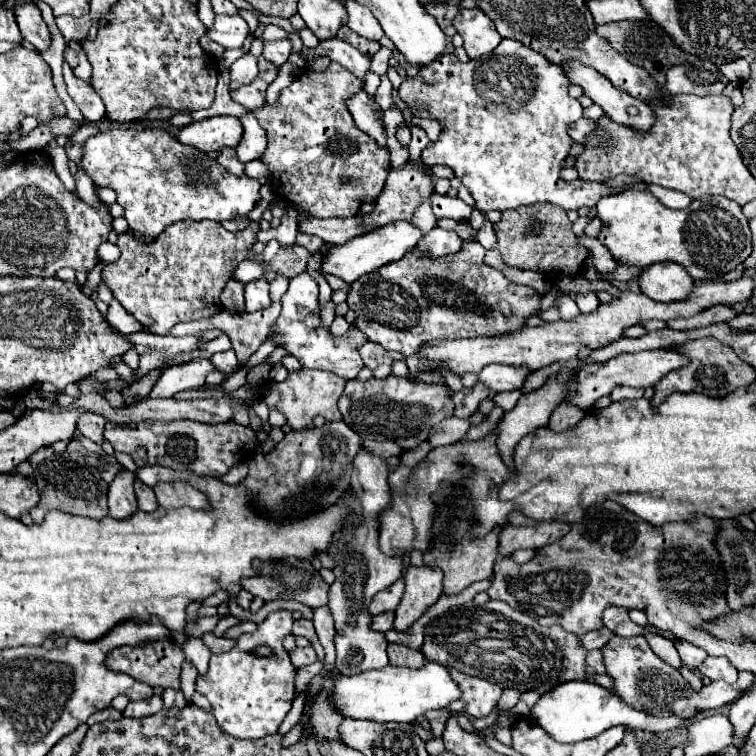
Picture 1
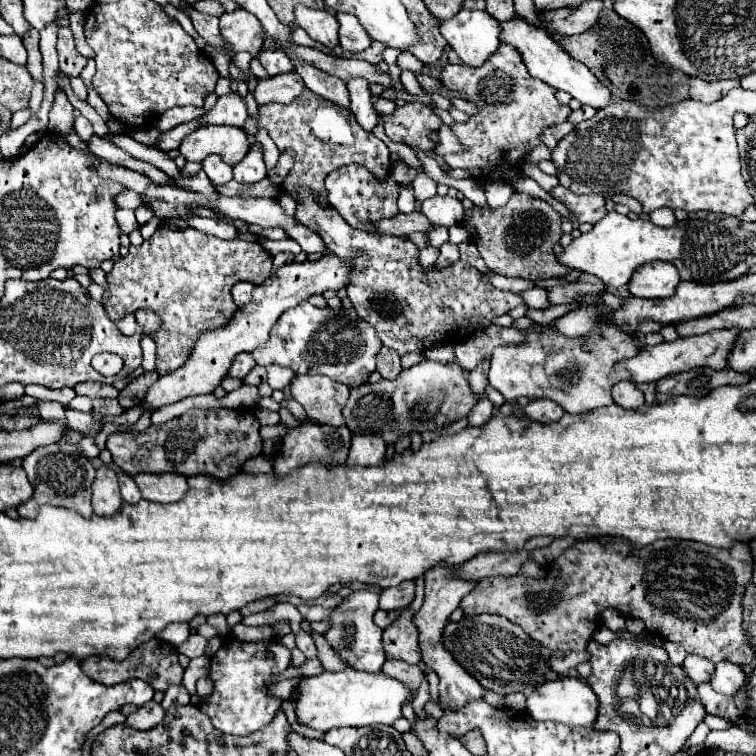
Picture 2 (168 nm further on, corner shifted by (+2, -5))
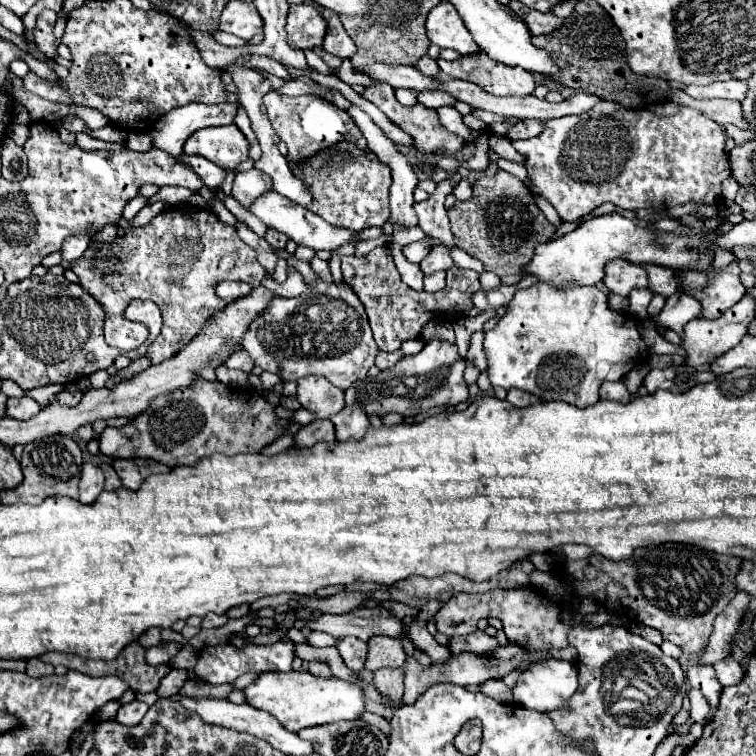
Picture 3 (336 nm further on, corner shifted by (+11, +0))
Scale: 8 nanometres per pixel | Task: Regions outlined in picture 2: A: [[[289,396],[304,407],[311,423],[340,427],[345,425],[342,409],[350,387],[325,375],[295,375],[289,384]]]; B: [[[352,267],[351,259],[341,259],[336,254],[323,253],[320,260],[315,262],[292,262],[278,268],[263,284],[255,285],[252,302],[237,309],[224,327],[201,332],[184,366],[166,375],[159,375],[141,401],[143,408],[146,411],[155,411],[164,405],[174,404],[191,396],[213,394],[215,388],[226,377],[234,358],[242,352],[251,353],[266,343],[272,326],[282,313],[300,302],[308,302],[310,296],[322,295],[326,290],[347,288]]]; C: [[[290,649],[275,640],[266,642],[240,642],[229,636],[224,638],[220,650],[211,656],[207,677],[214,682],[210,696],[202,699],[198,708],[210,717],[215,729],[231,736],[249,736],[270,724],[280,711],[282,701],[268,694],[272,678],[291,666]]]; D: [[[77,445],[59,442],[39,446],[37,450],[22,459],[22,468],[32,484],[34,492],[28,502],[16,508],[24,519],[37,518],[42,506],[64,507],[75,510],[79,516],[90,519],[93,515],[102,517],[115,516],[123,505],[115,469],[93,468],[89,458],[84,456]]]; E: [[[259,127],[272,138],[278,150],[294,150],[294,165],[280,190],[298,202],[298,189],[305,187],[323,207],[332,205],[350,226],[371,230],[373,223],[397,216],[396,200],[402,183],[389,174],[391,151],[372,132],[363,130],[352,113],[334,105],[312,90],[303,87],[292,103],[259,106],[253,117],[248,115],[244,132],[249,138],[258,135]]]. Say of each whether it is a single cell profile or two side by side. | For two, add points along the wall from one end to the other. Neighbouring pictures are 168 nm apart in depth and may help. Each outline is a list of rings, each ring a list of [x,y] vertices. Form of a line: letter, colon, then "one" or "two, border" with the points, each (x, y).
A: one
B: one
C: one
D: two, border (96, 470), (90, 490), (90, 501), (94, 514)
E: two, border (389, 175), (377, 179), (358, 163), (341, 165), (324, 179), (329, 204)

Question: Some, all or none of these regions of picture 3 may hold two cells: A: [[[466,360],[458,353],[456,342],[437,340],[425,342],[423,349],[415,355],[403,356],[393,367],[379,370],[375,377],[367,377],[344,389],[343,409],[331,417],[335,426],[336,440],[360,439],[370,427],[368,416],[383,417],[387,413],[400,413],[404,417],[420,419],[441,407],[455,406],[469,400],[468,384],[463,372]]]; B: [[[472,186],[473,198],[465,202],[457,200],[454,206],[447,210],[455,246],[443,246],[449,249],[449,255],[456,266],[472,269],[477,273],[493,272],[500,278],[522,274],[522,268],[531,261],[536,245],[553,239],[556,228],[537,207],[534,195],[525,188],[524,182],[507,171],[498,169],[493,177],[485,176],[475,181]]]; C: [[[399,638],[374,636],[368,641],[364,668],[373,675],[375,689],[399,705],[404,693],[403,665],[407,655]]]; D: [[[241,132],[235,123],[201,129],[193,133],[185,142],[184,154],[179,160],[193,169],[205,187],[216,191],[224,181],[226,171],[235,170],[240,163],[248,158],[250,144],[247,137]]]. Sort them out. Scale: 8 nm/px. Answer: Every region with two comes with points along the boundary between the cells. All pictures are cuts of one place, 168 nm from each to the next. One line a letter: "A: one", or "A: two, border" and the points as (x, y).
A: two, border (346, 405), (359, 403), (367, 416)
B: two, border (455, 246), (459, 246), (474, 256), (485, 270)
C: two, border (401, 668), (379, 668), (374, 673)
D: two, border (184, 154), (204, 156), (226, 170)

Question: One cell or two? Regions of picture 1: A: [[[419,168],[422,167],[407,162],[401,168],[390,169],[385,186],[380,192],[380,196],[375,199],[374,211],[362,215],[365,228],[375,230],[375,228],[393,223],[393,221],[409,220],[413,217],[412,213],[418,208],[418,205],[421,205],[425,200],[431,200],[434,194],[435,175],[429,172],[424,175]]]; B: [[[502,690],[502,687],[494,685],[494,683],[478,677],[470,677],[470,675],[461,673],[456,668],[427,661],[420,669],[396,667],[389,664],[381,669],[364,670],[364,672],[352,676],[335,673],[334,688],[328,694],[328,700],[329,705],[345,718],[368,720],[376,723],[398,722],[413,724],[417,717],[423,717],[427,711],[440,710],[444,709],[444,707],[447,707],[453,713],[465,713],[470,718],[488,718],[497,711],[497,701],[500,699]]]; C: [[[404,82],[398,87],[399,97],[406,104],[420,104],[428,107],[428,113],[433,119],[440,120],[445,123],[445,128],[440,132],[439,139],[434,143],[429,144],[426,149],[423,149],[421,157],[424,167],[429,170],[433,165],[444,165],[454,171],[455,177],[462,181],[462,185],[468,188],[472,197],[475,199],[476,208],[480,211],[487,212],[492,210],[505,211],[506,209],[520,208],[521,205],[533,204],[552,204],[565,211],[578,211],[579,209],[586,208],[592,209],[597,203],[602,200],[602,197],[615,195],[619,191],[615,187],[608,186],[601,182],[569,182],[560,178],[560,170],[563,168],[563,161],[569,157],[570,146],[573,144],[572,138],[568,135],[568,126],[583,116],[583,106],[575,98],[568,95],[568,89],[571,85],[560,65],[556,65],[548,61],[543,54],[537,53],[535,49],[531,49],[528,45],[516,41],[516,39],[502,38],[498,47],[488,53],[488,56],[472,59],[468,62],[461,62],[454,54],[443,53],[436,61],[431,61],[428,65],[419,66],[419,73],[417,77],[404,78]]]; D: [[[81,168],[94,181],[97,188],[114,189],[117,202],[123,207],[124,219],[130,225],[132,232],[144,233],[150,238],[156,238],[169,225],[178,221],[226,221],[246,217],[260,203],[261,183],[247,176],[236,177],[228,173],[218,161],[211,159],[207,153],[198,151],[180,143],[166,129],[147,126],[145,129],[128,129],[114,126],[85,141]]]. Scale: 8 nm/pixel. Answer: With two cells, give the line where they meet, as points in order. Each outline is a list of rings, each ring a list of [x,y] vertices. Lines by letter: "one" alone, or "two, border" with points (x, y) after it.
A: one
B: two, border (447, 666), (449, 675), (460, 692), (460, 696), (452, 700), (447, 705), (448, 707)
C: one
D: one

